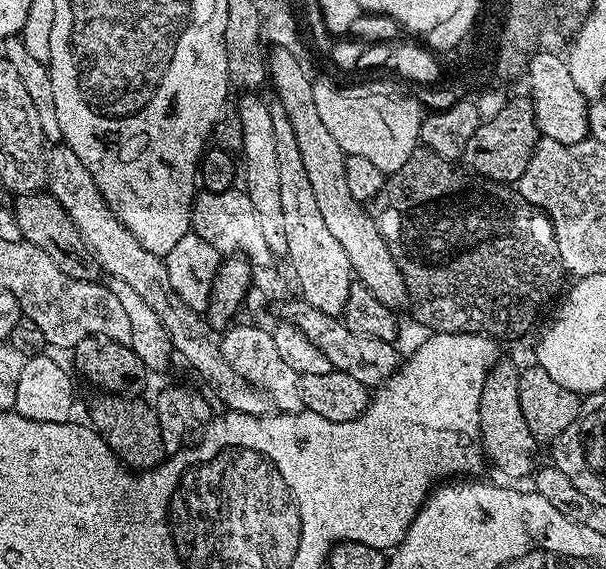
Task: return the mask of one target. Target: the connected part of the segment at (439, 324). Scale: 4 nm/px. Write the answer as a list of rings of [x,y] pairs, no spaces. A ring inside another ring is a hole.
[[[431,150],[413,151],[407,157],[407,165],[392,172],[383,189],[371,200],[375,225],[403,273],[414,317],[430,327],[430,332],[468,331],[501,341],[508,335],[525,335],[538,326],[541,310],[557,290],[562,290],[561,278],[567,275],[559,257],[553,223],[512,186],[474,181],[468,170],[456,166],[456,162]]]

